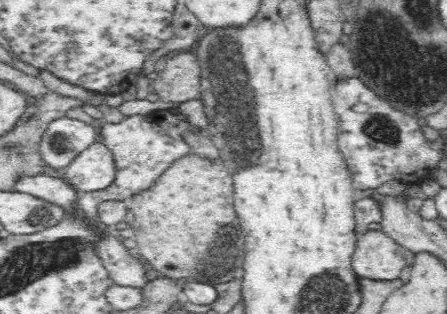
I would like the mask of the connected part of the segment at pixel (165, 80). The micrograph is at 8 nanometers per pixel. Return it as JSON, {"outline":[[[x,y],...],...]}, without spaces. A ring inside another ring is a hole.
{"outline":[[[180,50],[168,56],[162,71],[151,77],[151,91],[160,99],[184,102],[201,96],[202,69],[198,56],[191,50]]]}

